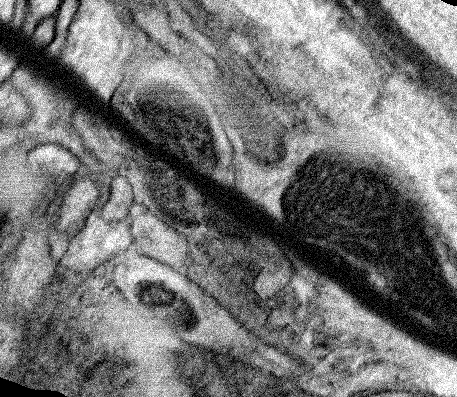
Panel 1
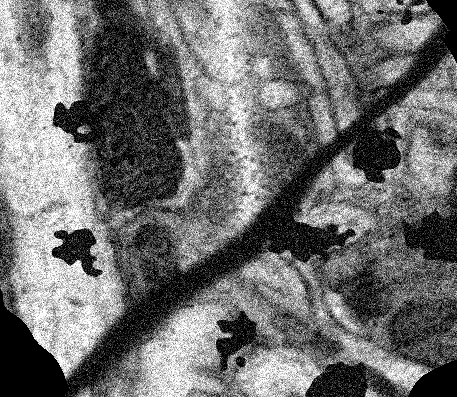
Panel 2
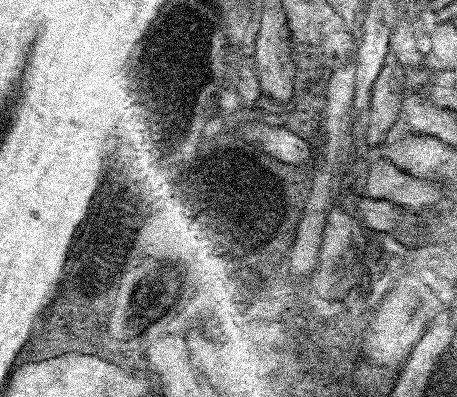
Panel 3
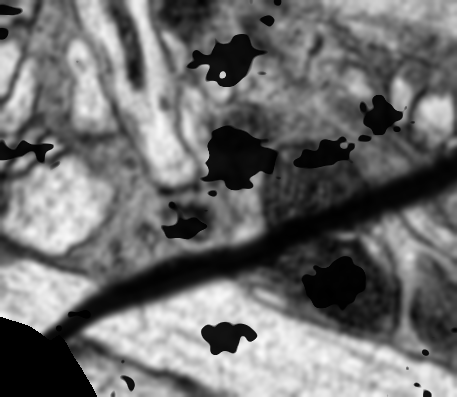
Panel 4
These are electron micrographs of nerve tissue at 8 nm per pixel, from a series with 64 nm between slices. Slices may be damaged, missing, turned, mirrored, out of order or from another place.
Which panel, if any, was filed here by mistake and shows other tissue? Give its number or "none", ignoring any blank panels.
none

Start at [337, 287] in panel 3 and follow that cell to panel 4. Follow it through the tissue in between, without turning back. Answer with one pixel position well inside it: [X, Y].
[358, 83]

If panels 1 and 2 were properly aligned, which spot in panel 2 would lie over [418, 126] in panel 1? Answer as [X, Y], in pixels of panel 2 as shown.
[33, 160]

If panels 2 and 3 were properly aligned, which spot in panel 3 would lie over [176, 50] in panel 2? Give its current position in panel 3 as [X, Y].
[244, 46]

